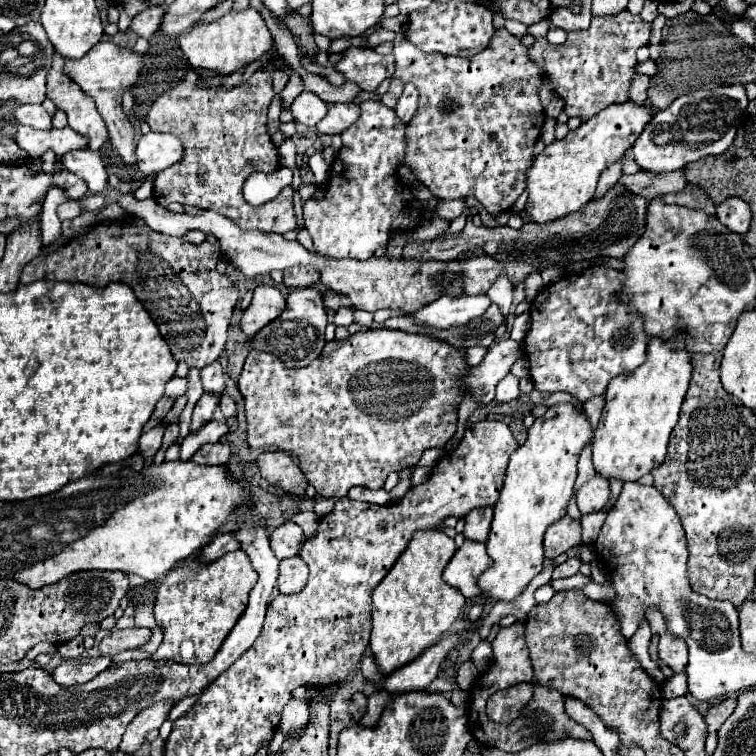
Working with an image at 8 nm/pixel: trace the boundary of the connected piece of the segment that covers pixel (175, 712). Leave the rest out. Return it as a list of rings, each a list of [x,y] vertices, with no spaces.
[[[198,695],[194,697],[188,697],[188,699],[182,699],[180,703],[176,703],[172,709],[170,709],[170,715],[168,715],[168,721],[176,721],[178,717],[182,717],[186,713],[186,709],[190,709],[190,705],[198,699]]]

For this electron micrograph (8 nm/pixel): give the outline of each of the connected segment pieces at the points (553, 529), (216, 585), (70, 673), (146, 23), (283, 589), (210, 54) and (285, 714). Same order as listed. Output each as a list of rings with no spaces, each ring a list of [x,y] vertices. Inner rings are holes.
[[[562,517],[562,521],[550,525],[544,537],[544,549],[546,557],[558,557],[564,551],[568,551],[574,545],[582,543],[582,525],[578,519]]]
[[[242,549],[226,553],[210,563],[202,563],[198,557],[186,560],[164,577],[156,595],[154,617],[164,633],[164,641],[154,653],[154,659],[205,664],[214,657],[224,637],[244,613],[248,595],[258,581],[258,573]]]
[[[76,657],[76,659],[66,659],[62,661],[54,671],[52,677],[64,685],[84,685],[86,681],[94,679],[98,673],[108,669],[112,663],[110,657]]]
[[[160,7],[146,9],[146,11],[138,13],[138,15],[132,19],[132,23],[130,23],[128,29],[134,31],[134,33],[138,33],[140,37],[150,39],[150,37],[158,31],[158,21],[162,21],[162,13],[164,13],[164,9],[160,9]]]
[[[290,557],[280,561],[280,577],[278,589],[280,593],[300,593],[308,579],[308,565],[300,557]]]
[[[232,9],[226,15],[222,15],[218,21],[212,21],[212,23],[198,21],[196,25],[192,25],[192,29],[188,33],[180,35],[178,41],[180,41],[182,53],[188,57],[192,67],[210,69],[210,71],[216,71],[222,75],[234,73],[242,65],[262,57],[274,45],[272,35],[270,35],[262,15],[256,9],[244,9],[244,11]]]
[[[290,699],[290,705],[286,705],[286,709],[282,711],[282,721],[278,731],[284,735],[294,733],[296,729],[302,729],[308,725],[308,701],[300,701],[300,699]]]

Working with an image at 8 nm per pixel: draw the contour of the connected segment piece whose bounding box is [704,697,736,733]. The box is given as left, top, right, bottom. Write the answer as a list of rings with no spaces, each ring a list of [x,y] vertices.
[[[726,697],[724,701],[712,705],[708,709],[708,713],[704,715],[704,721],[706,721],[706,727],[708,727],[708,733],[716,733],[720,729],[720,725],[730,717],[730,713],[734,711],[734,705],[736,705],[736,699],[734,697]]]

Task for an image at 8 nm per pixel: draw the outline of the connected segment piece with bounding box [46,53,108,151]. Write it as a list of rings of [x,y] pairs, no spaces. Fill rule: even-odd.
[[[54,53],[54,59],[52,59],[52,67],[46,75],[46,99],[50,99],[58,109],[62,109],[68,117],[68,127],[72,127],[76,133],[84,135],[86,137],[86,147],[88,151],[98,151],[102,147],[102,143],[106,141],[108,133],[106,133],[106,125],[102,121],[102,117],[98,115],[96,111],[96,105],[94,105],[94,99],[90,95],[86,95],[66,73],[64,73],[64,63],[66,63],[66,57],[62,57],[60,53]]]

